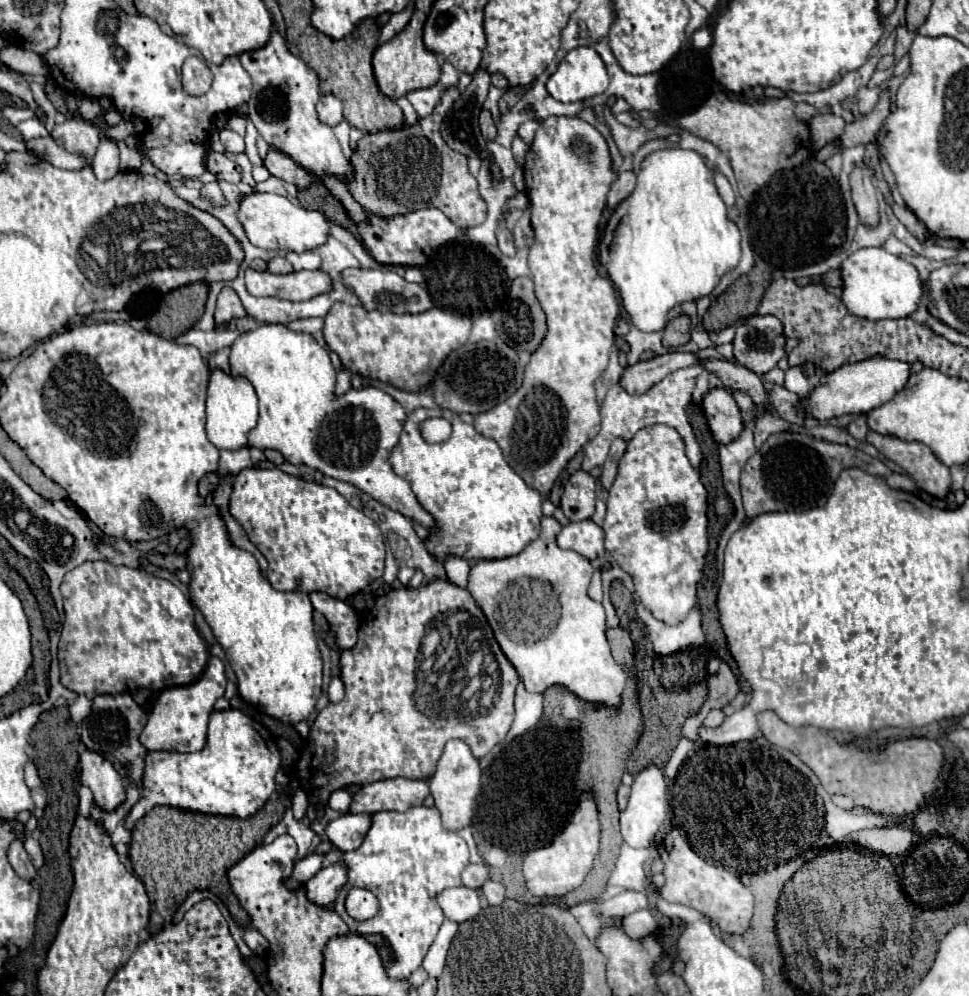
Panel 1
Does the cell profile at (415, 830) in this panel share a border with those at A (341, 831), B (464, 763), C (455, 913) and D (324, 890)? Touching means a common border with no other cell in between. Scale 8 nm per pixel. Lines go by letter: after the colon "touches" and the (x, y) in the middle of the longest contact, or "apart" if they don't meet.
A: touches (364, 836)
B: touches (441, 820)
C: touches (438, 896)
D: touches (345, 881)

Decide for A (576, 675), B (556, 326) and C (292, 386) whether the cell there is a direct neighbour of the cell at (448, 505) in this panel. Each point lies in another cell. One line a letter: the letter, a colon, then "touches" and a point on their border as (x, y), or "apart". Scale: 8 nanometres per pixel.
A: touches (518, 552)
B: touches (507, 461)
C: touches (408, 481)

